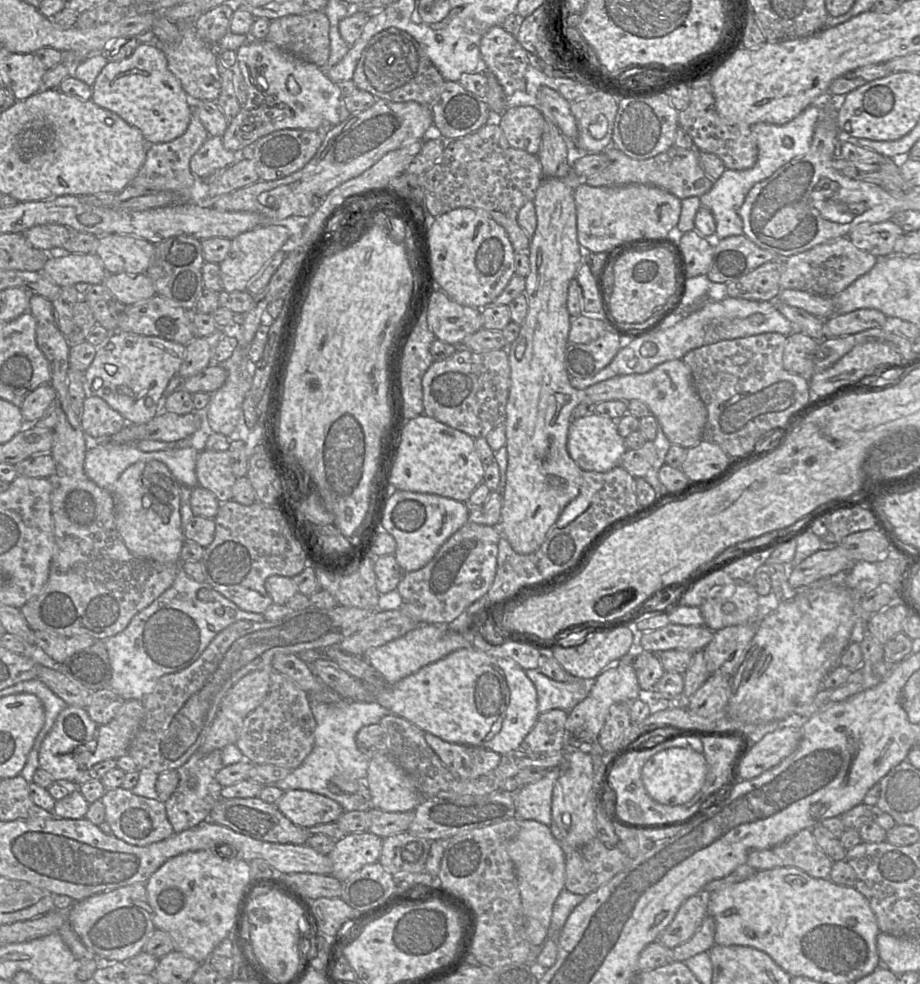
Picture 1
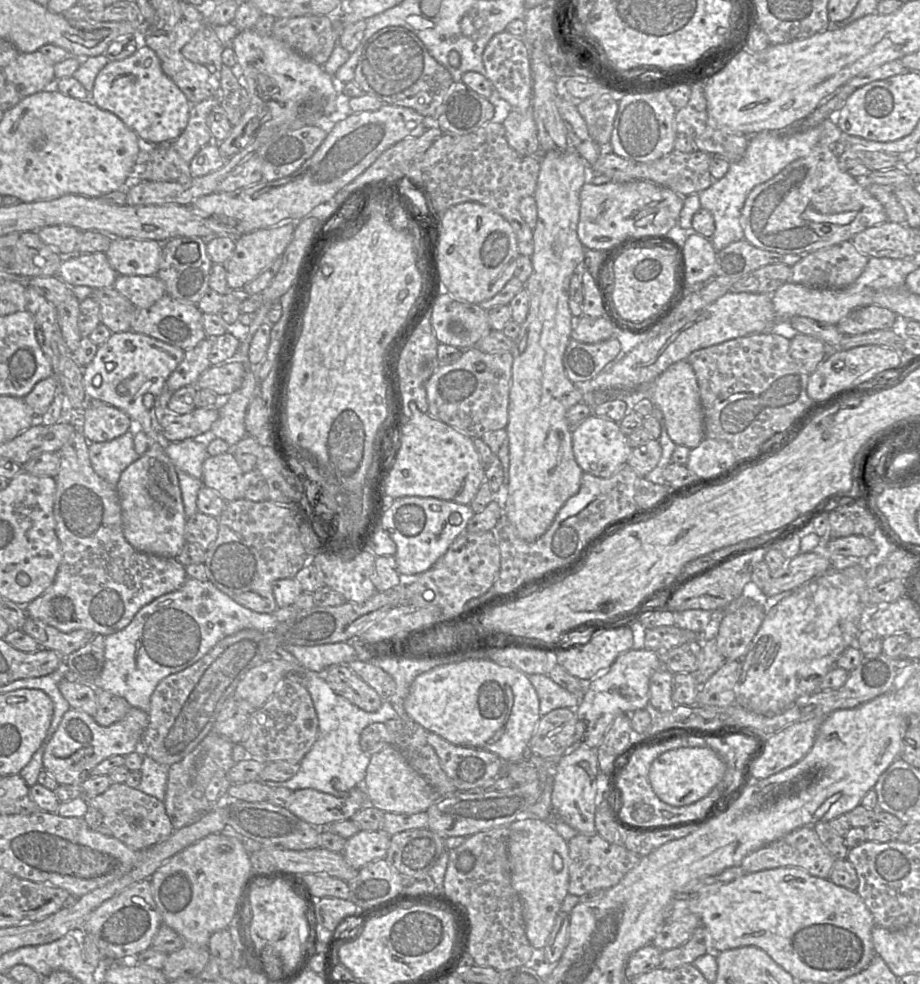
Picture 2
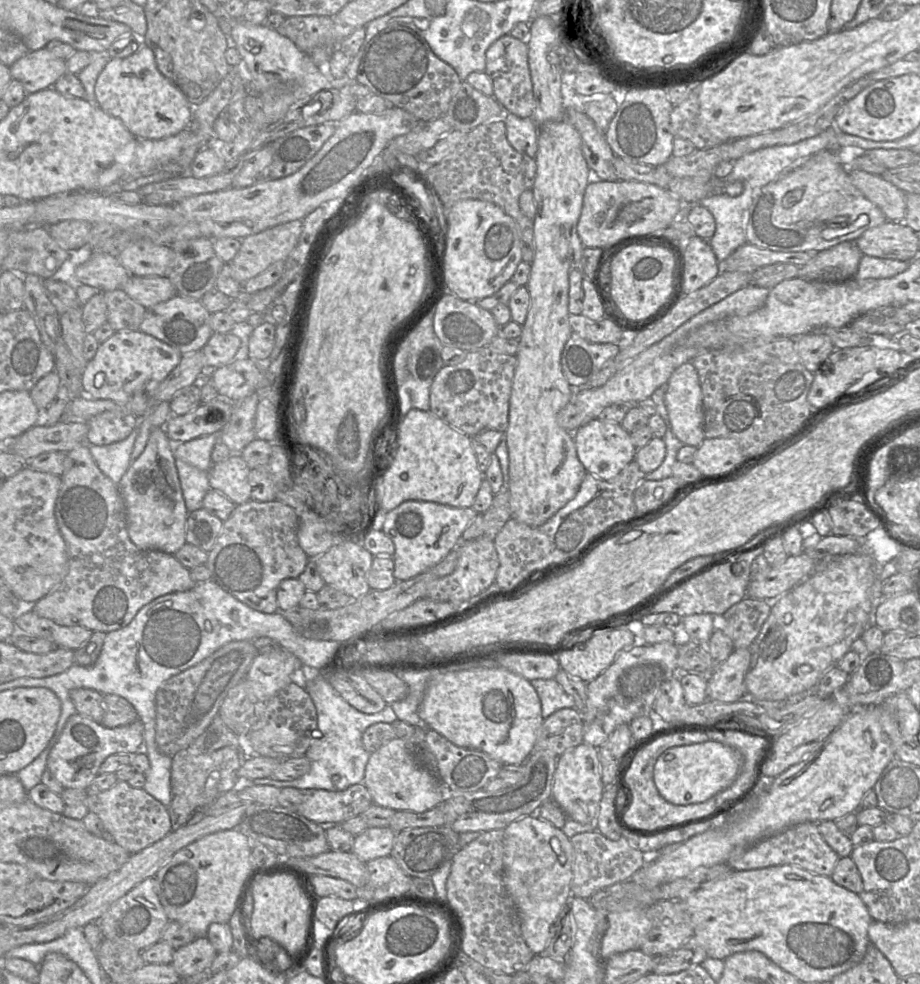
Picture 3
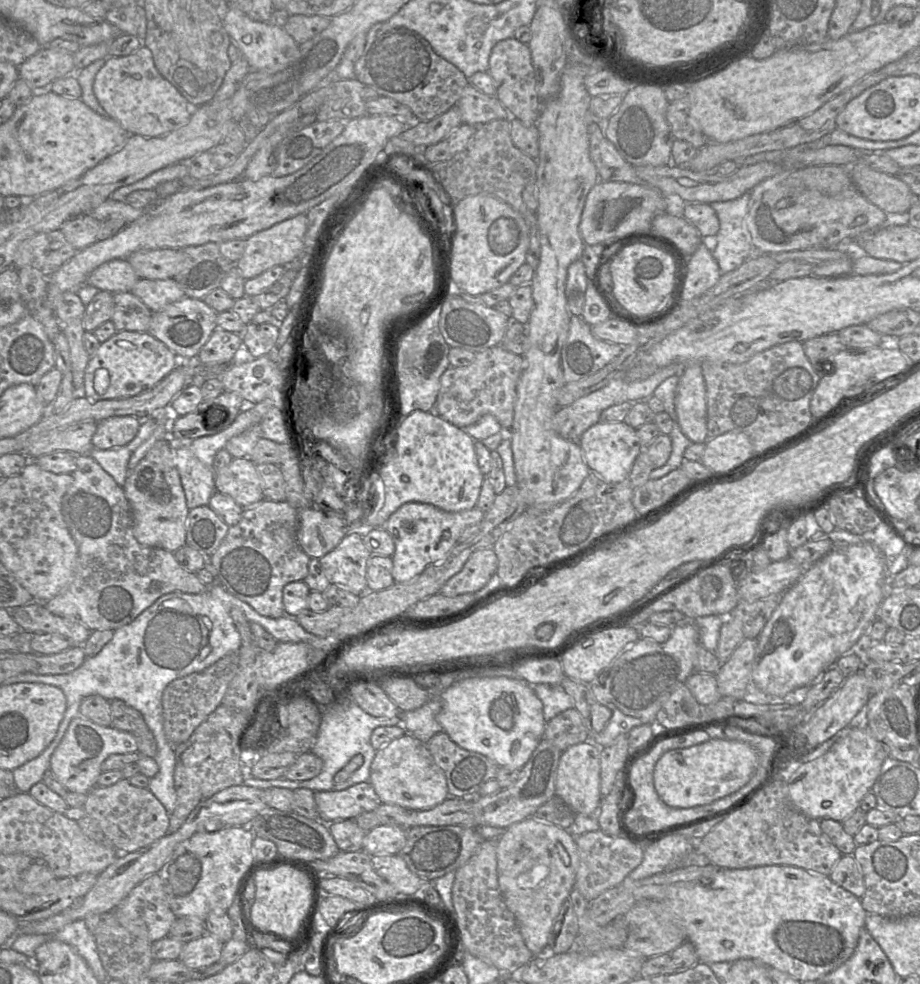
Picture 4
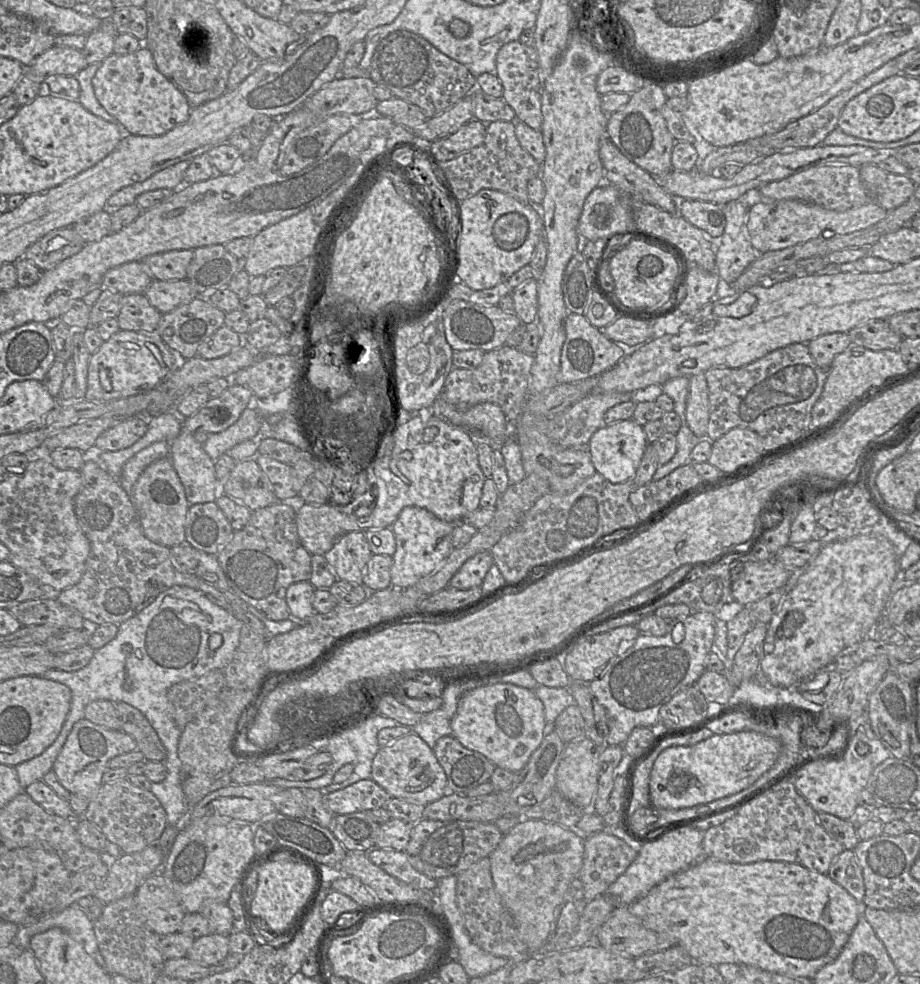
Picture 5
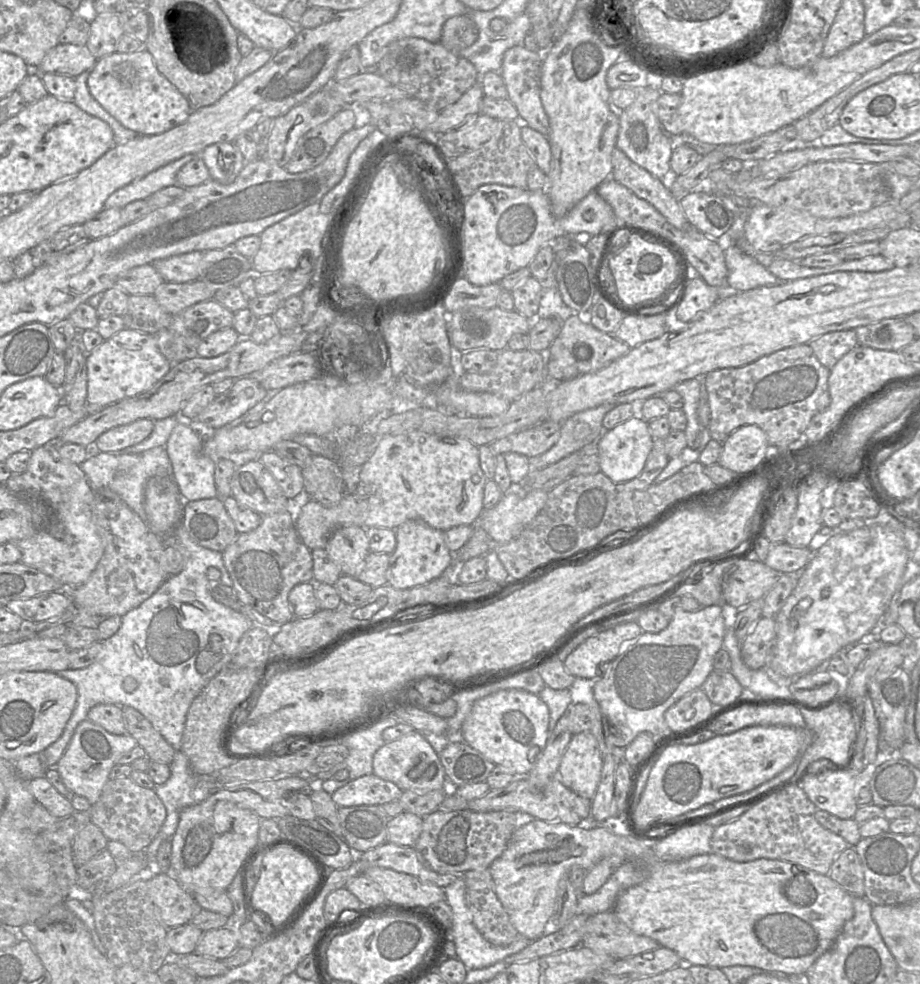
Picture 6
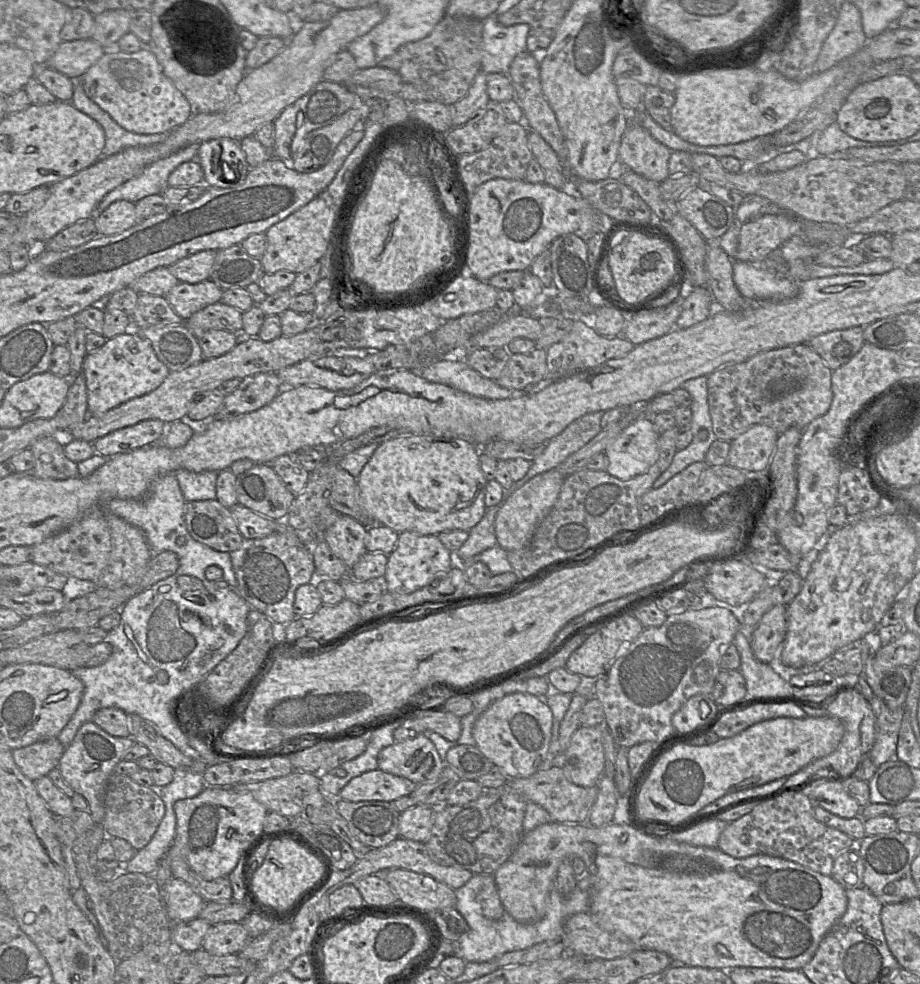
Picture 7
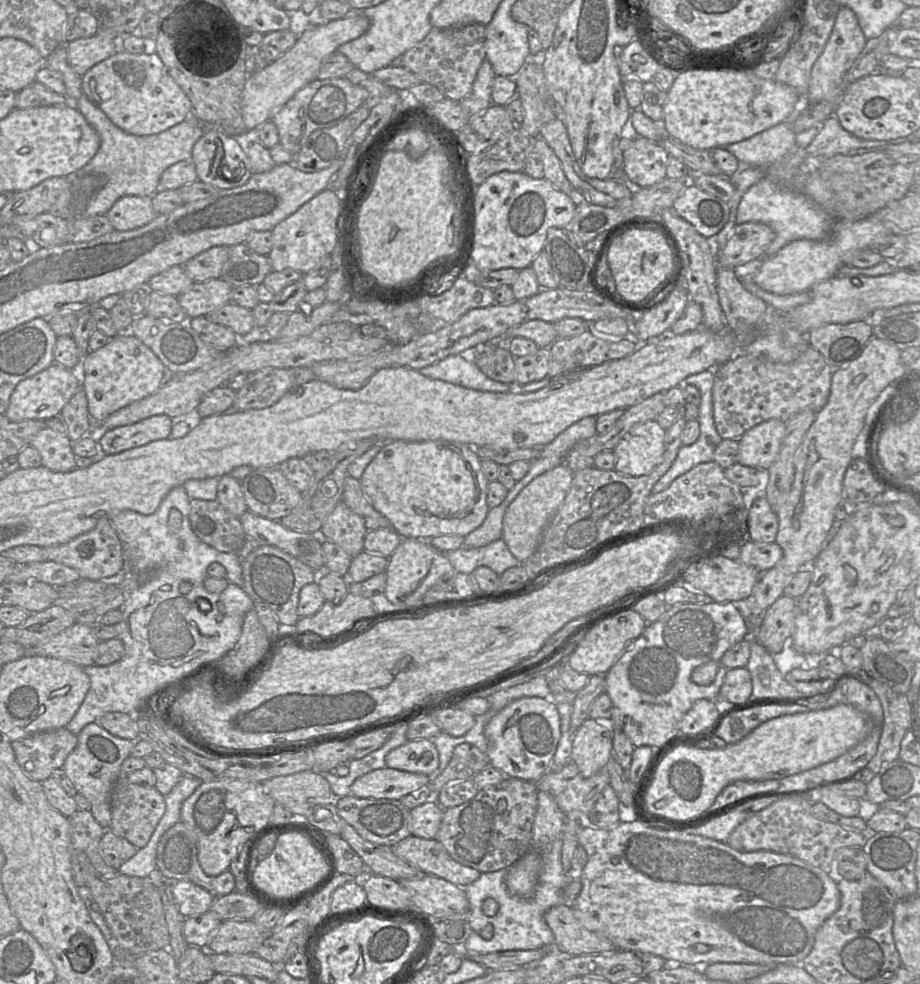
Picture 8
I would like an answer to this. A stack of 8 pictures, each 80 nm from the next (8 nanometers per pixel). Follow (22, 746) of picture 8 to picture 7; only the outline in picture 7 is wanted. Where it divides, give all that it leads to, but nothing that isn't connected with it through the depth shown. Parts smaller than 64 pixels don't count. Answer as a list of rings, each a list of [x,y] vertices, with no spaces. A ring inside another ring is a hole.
[[[57,737],[12,750],[15,764],[30,780],[35,781],[58,768],[66,747]]]

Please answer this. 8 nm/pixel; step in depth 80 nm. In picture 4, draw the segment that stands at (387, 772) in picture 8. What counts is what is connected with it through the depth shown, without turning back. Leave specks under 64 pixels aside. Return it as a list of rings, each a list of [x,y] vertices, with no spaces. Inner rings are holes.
[[[369,782],[358,783],[342,791],[316,791],[314,798],[319,820],[327,824],[355,819],[382,804]]]

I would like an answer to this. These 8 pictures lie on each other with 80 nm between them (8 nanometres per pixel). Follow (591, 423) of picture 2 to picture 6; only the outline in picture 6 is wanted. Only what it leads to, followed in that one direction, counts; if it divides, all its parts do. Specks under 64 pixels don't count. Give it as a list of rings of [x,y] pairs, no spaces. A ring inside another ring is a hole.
[[[632,417],[615,428],[604,431],[598,442],[600,471],[615,483],[630,481],[642,472],[653,442],[649,422],[643,418]]]

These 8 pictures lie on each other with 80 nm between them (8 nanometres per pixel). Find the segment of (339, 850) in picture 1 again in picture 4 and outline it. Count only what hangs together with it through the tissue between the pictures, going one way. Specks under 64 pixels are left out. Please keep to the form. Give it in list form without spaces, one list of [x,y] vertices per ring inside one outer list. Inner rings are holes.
[[[379,825],[366,833],[362,842],[362,851],[370,856],[395,855],[400,853],[405,843],[405,828]]]

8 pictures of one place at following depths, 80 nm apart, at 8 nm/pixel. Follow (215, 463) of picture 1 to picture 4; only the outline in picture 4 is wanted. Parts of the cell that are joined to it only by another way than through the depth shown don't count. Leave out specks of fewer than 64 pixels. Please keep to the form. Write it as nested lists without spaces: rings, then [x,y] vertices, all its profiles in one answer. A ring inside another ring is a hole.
[[[249,457],[233,458],[230,464],[215,471],[215,490],[232,497],[243,508],[264,500],[261,478]]]

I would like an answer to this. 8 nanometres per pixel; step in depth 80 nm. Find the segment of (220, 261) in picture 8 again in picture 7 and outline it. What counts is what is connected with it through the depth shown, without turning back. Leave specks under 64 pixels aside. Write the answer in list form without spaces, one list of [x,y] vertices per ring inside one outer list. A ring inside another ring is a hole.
[[[205,250],[185,257],[171,266],[171,272],[180,281],[197,284],[209,279],[217,251]]]

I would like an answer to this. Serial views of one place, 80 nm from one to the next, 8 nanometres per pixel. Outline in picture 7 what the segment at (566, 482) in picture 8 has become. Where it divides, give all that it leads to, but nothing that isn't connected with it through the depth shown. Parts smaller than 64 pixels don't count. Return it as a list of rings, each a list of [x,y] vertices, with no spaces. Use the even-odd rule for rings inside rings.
[[[556,468],[536,475],[510,494],[497,513],[495,534],[497,545],[506,551],[518,550],[526,546],[537,527],[555,504],[565,480]]]

